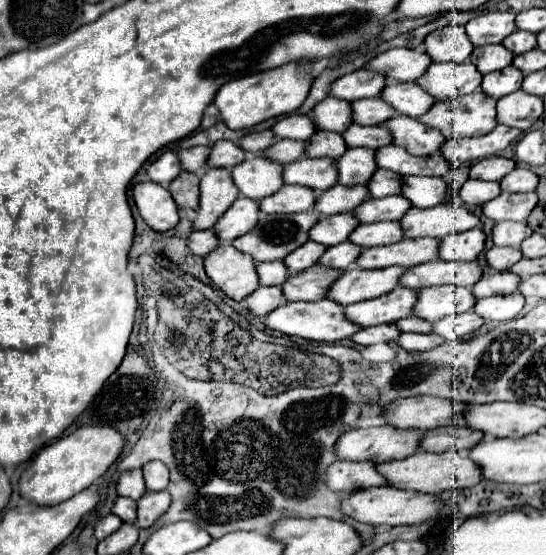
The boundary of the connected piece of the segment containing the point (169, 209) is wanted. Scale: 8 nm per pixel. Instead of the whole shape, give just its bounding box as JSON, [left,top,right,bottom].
[132,181,178,231]

